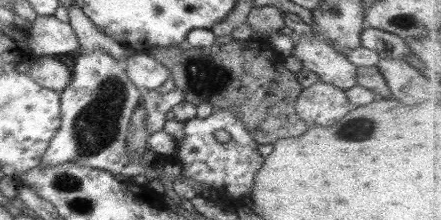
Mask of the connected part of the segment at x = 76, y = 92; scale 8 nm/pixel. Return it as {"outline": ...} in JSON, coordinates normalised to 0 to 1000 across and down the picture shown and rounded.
{"outline":[[[224,218],[179,245],[168,273],[161,359],[136,418],[136,573],[111,641],[86,759],[102,768],[166,741],[175,759],[211,759],[288,809],[324,795],[336,823],[361,814],[363,782],[324,741],[304,745],[283,677],[283,591],[315,464],[320,409],[297,377],[277,286]]]}

